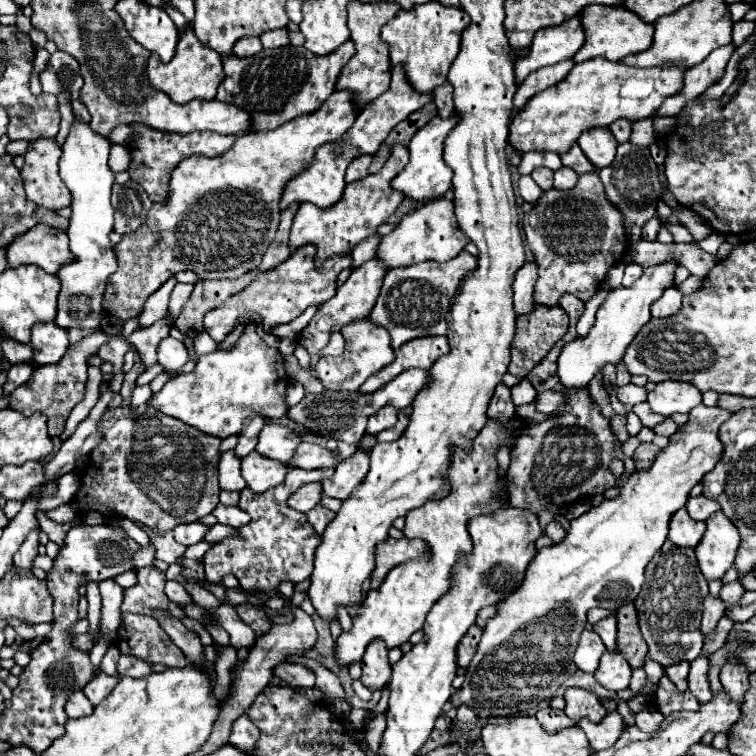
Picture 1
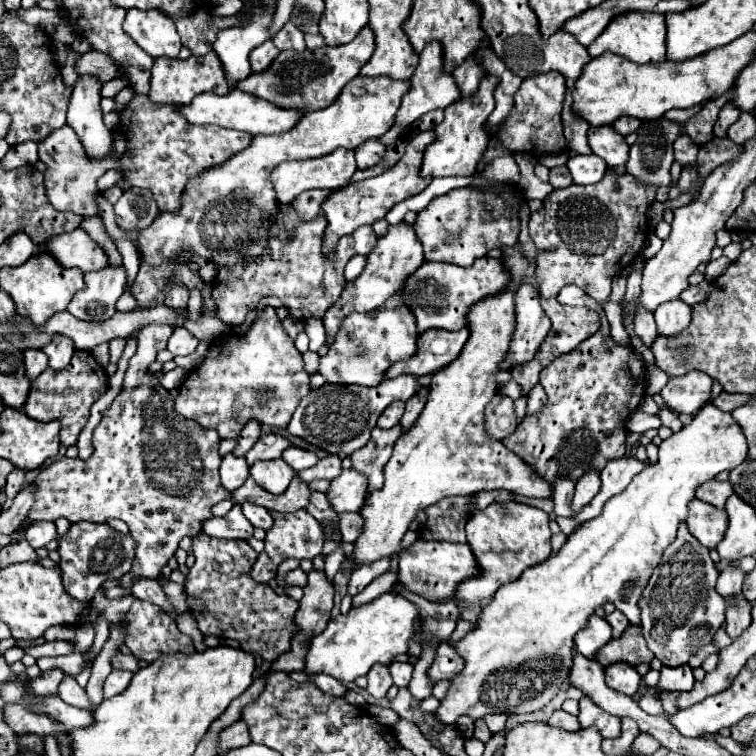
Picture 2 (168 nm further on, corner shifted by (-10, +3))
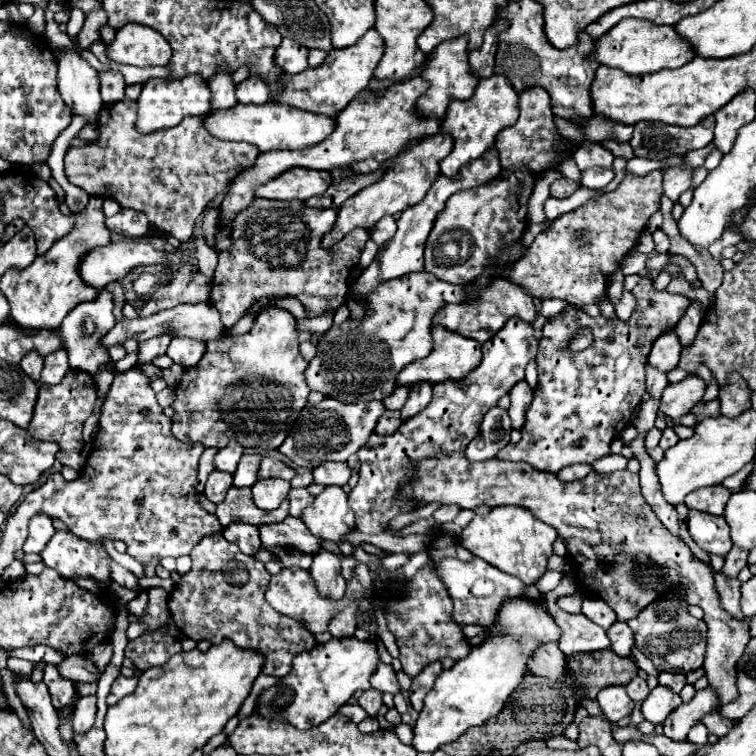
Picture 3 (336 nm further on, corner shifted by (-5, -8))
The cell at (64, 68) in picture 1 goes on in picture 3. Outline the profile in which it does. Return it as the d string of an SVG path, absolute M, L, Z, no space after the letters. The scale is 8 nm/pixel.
M99 72L99 80L101 80L101 98L105 104L115 104L117 100L123 100L125 80L119 72Z

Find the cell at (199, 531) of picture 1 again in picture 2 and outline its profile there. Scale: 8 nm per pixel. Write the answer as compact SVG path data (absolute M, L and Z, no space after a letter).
M234 505L226 517L214 517L212 521L206 521L202 531L210 537L222 537L222 539L250 539L254 533L254 525L244 517L240 505Z

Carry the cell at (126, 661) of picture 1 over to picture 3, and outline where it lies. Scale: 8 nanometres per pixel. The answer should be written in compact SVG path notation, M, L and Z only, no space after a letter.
M67 656L59 666L61 676L73 680L73 682L97 682L101 678L101 670L93 664L93 660L89 656Z

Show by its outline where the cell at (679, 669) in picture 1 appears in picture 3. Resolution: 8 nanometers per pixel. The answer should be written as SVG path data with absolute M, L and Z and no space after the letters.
M655 686L651 690L651 694L645 698L643 706L641 706L641 712L643 716L653 722L653 724L659 724L665 720L665 716L675 710L677 706L681 704L681 696L677 692L673 692L671 688L667 686Z

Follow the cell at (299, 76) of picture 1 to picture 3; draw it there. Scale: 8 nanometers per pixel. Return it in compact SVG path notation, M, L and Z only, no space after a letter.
M371 28L353 46L347 46L343 50L331 50L321 66L307 68L299 74L285 74L285 80L289 80L289 84L285 84L285 92L281 92L281 96L277 96L277 100L273 102L323 116L337 116L337 112L341 112L349 104L349 100L355 98L357 92L363 90L373 78L373 70L383 56L383 46L383 38Z

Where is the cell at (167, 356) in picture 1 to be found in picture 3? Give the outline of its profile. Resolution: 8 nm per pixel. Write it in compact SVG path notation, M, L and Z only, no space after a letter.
M173 338L167 348L167 356L175 364L181 364L183 368L195 366L201 360L203 352L205 352L205 342L193 338Z

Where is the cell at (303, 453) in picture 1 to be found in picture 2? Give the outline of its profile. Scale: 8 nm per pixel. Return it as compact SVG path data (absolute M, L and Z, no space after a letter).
M288 447L288 449L282 453L282 459L284 459L290 467L294 467L298 473L304 471L304 469L308 469L308 467L312 467L314 463L318 463L316 453L306 451L306 449L298 449L298 447Z

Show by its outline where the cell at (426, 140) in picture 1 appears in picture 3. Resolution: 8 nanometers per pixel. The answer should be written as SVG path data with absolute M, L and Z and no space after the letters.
M491 76L485 80L479 80L475 94L461 102L453 100L447 108L445 118L441 120L441 134L449 134L453 138L453 150L451 154L441 160L441 174L443 176L457 176L457 172L471 160L481 158L495 142L495 136L501 128L515 124L517 120L517 92L511 88L511 84L503 76Z

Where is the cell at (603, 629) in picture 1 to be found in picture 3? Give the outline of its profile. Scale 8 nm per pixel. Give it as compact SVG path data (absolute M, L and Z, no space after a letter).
M615 622L609 630L607 636L611 640L611 650L619 656L631 656L631 646L633 646L633 632L625 622Z

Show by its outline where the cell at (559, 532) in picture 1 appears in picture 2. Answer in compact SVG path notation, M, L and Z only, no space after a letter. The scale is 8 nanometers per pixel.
M558 477L556 485L554 485L554 513L560 517L570 517L572 509L570 509L570 501L574 497L574 481L568 477Z

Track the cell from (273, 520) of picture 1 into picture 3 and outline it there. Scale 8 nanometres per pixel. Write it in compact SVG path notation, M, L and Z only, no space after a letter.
M325 462L313 470L313 482L323 486L345 486L351 470L345 462Z

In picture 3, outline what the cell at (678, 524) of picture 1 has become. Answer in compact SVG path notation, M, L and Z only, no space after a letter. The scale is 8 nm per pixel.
M689 510L685 524L687 524L687 530L689 530L693 542L699 548L703 548L705 552L725 558L727 552L731 550L733 544L729 538L729 524L725 522L723 516Z

